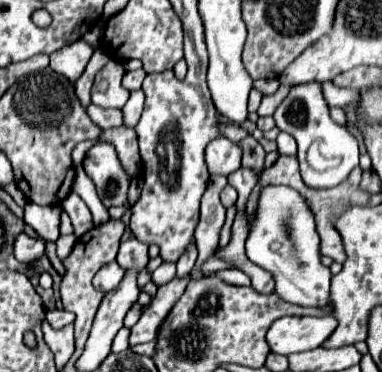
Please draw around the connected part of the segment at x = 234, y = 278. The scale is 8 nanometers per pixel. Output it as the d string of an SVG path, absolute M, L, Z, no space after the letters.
M223 270L223 272L217 272L213 276L221 276L221 278L229 280L229 284L237 284L237 286L249 286L251 284L249 276L241 270Z

